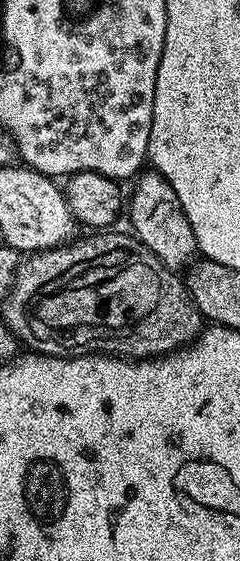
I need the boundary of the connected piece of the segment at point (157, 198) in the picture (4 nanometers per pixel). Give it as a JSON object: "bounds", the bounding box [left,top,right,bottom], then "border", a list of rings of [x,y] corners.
{"bounds":[126,169,198,272],"border":[[[154,169],[141,173],[134,185],[132,199],[126,202],[126,214],[132,217],[131,233],[169,270],[176,272],[181,269],[179,266],[187,267],[197,257],[198,247],[194,228],[190,220],[186,220],[186,212],[182,212],[182,204],[178,204],[174,188],[170,188],[166,179]]]}

